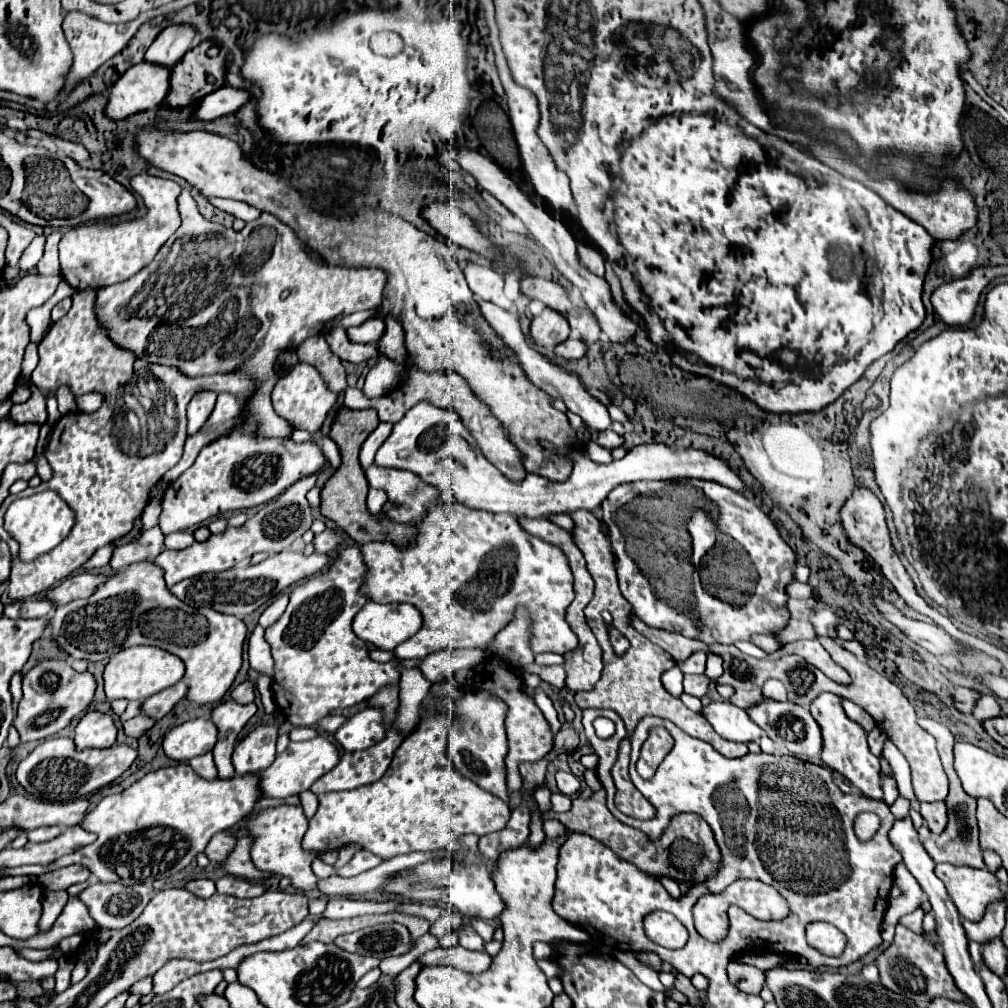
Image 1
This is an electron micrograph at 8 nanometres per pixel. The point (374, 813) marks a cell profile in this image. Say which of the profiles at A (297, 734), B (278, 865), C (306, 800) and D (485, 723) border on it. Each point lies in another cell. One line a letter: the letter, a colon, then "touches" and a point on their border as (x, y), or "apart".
A: apart
B: touches (302, 840)
C: touches (316, 808)
D: touches (464, 775)

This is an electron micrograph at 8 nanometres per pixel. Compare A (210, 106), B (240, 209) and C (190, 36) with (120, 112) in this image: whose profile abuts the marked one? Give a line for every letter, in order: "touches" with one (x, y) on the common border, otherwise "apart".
A: apart
B: apart
C: touches (157, 64)

